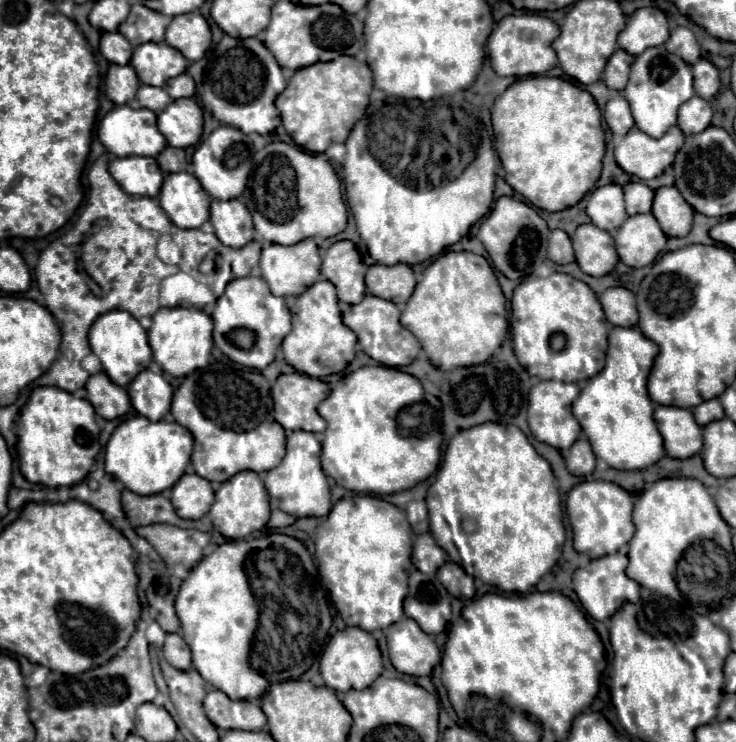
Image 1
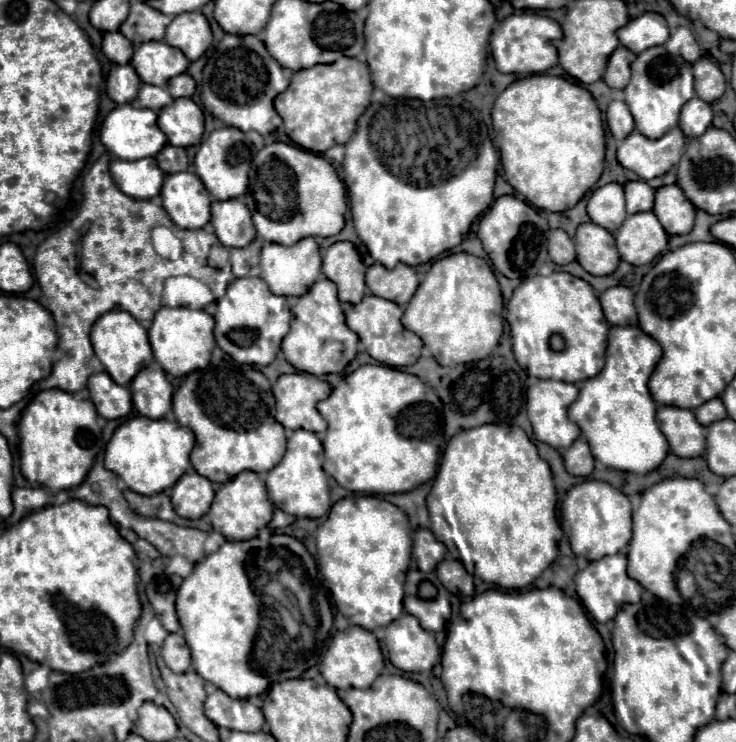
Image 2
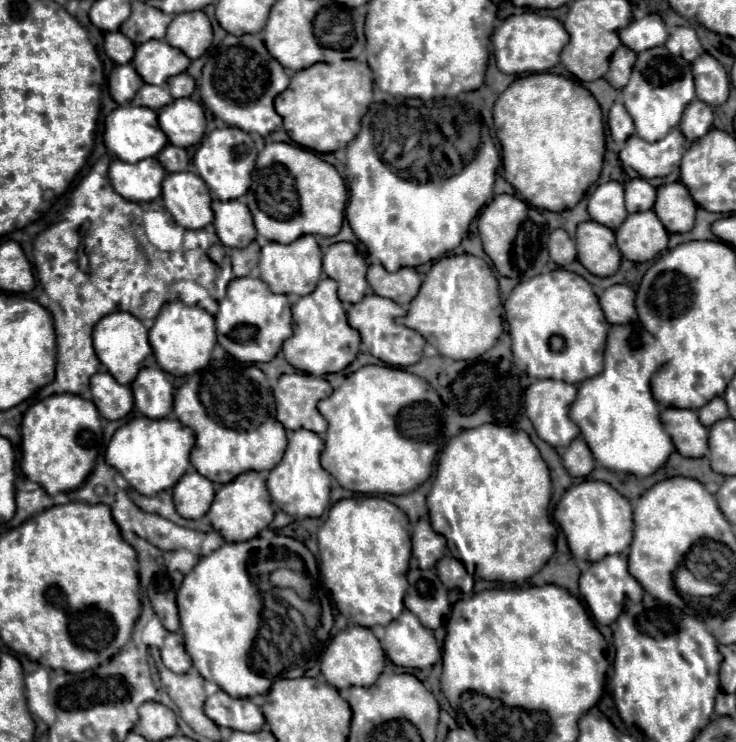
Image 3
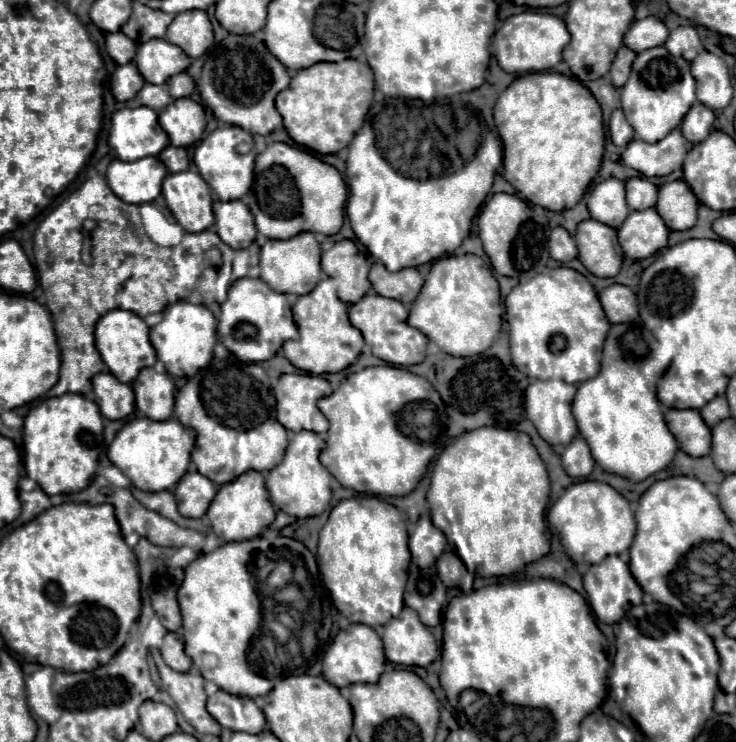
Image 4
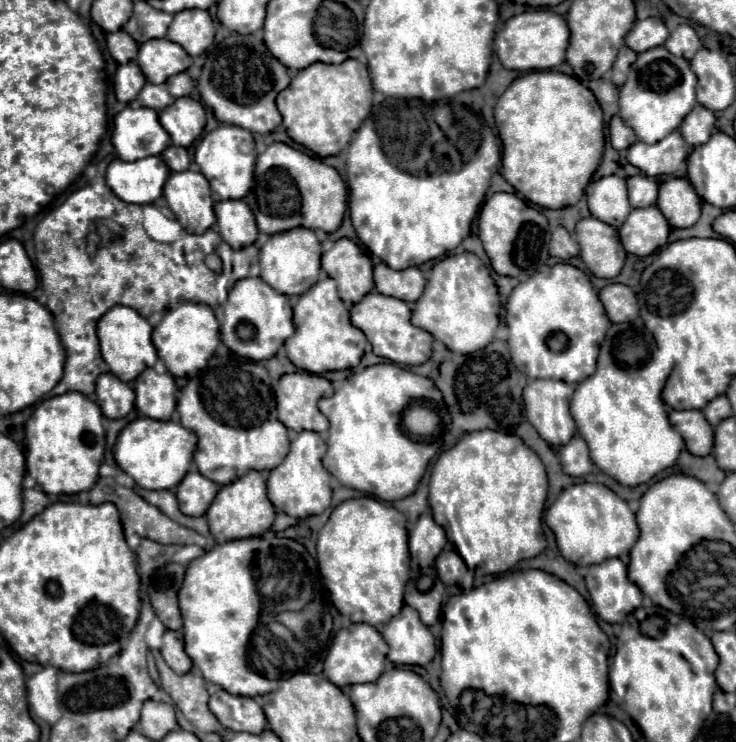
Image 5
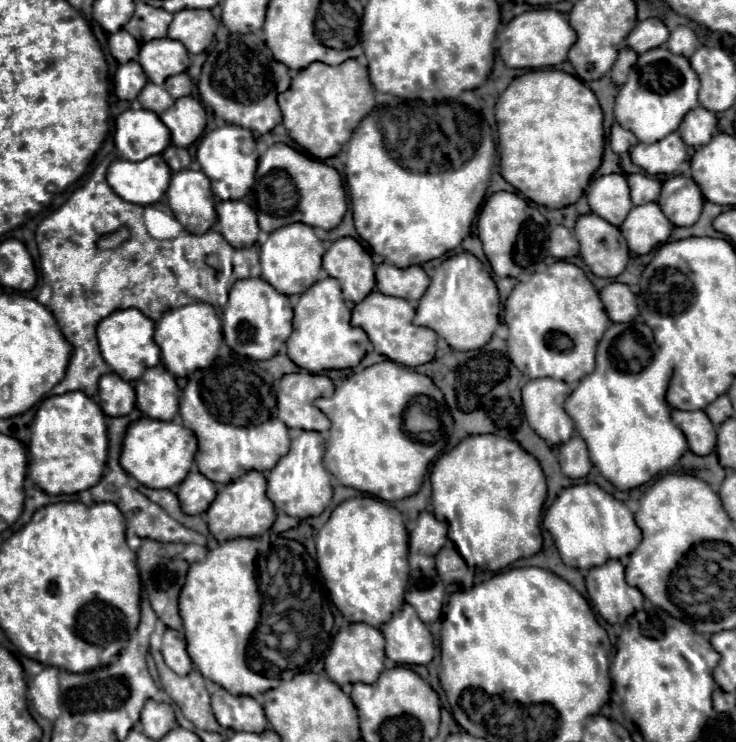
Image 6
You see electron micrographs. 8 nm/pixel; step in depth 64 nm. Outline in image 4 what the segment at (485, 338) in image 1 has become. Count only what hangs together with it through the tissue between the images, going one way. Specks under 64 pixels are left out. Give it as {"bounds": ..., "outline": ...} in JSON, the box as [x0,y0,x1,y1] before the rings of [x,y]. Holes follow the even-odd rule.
{"bounds":[408,254,504,356],"outline":[[[464,254],[446,256],[432,264],[420,296],[410,306],[408,324],[450,356],[474,356],[492,346],[502,326],[502,314],[504,306],[490,266],[474,254]]]}

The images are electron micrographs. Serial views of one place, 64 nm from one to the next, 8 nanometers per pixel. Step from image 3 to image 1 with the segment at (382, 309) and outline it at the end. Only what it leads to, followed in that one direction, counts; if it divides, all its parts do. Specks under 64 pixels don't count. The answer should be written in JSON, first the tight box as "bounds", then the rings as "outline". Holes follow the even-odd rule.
{"bounds":[340,294,420,368],"outline":[[[366,294],[360,304],[356,304],[356,306],[340,304],[340,310],[342,310],[344,324],[358,336],[362,350],[376,362],[396,368],[396,366],[408,366],[418,356],[420,344],[412,332],[408,332],[404,326],[400,326],[400,322],[398,322],[400,310],[390,300],[382,300],[372,294]]]}

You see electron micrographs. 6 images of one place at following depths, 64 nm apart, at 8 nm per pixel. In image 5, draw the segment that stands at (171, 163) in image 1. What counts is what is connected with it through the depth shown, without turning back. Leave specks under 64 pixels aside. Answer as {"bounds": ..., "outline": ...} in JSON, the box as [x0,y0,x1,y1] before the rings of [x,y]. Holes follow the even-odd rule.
{"bounds":[162,146,190,172],"outline":[[[168,146],[162,154],[162,160],[168,164],[168,168],[172,172],[180,172],[180,170],[188,170],[190,164],[190,156],[186,152],[186,148],[178,148],[178,146]]]}

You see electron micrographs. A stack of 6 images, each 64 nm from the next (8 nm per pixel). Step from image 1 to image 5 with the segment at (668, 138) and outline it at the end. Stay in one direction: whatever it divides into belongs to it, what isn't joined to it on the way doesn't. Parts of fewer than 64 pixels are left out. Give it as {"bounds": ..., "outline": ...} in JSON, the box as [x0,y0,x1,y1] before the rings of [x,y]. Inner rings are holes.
{"bounds":[626,130,688,176],"outline":[[[678,130],[656,144],[636,142],[626,150],[626,160],[640,168],[646,176],[670,176],[688,156],[688,146]]]}

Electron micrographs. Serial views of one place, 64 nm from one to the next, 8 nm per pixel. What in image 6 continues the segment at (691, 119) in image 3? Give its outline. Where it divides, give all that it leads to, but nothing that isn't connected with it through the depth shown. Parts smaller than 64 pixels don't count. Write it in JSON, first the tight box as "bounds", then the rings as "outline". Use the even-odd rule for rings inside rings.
{"bounds":[678,106,716,146],"outline":[[[698,106],[684,116],[678,132],[688,146],[708,144],[708,140],[716,132],[716,116],[706,108]]]}

